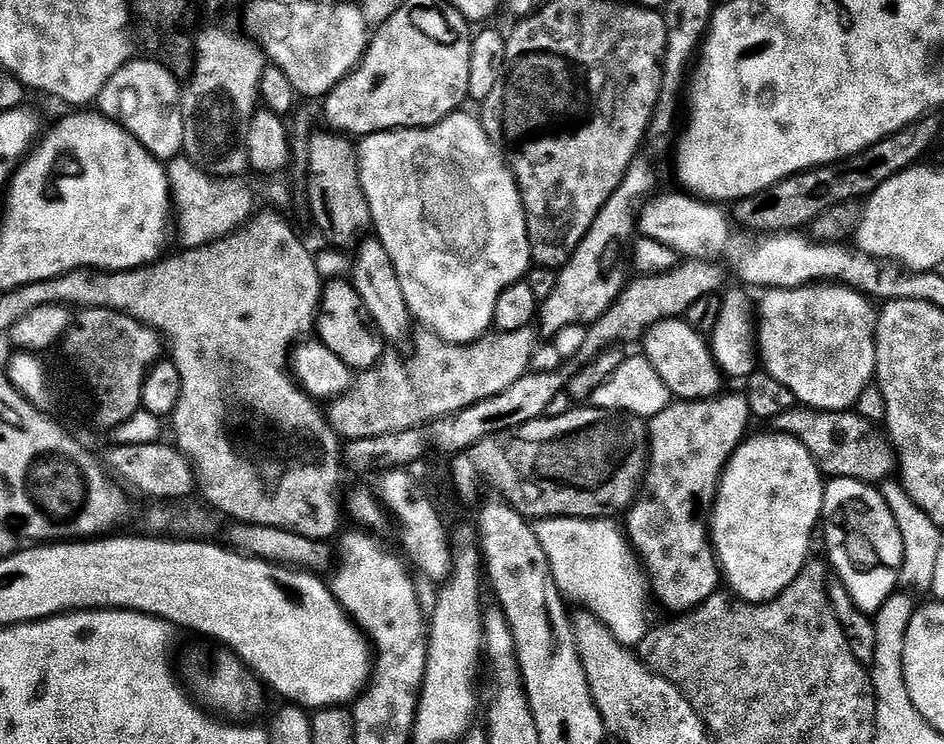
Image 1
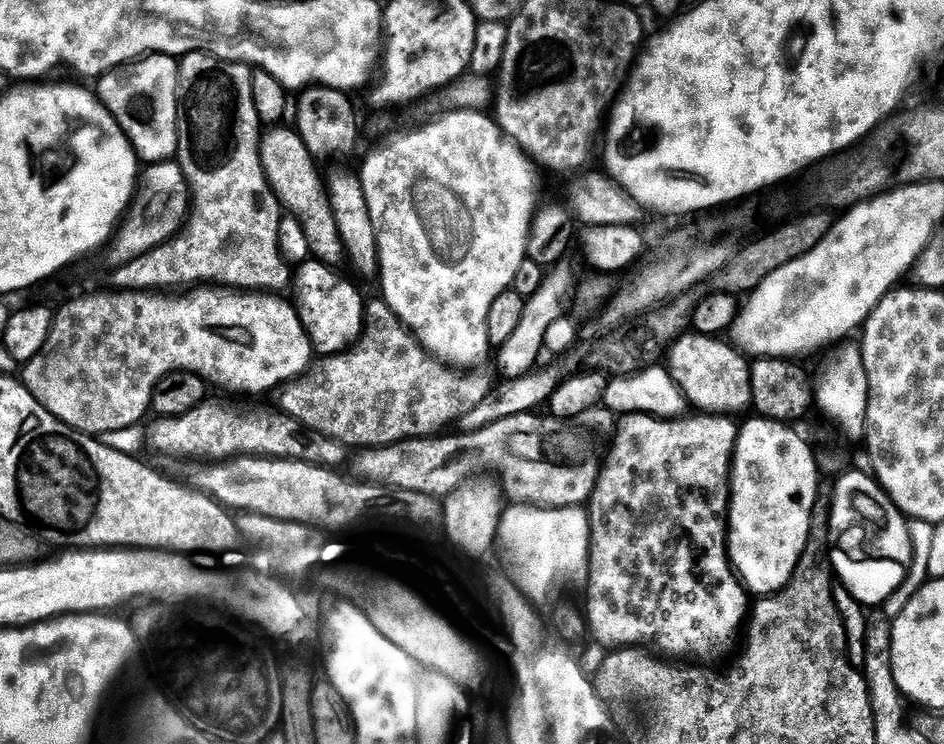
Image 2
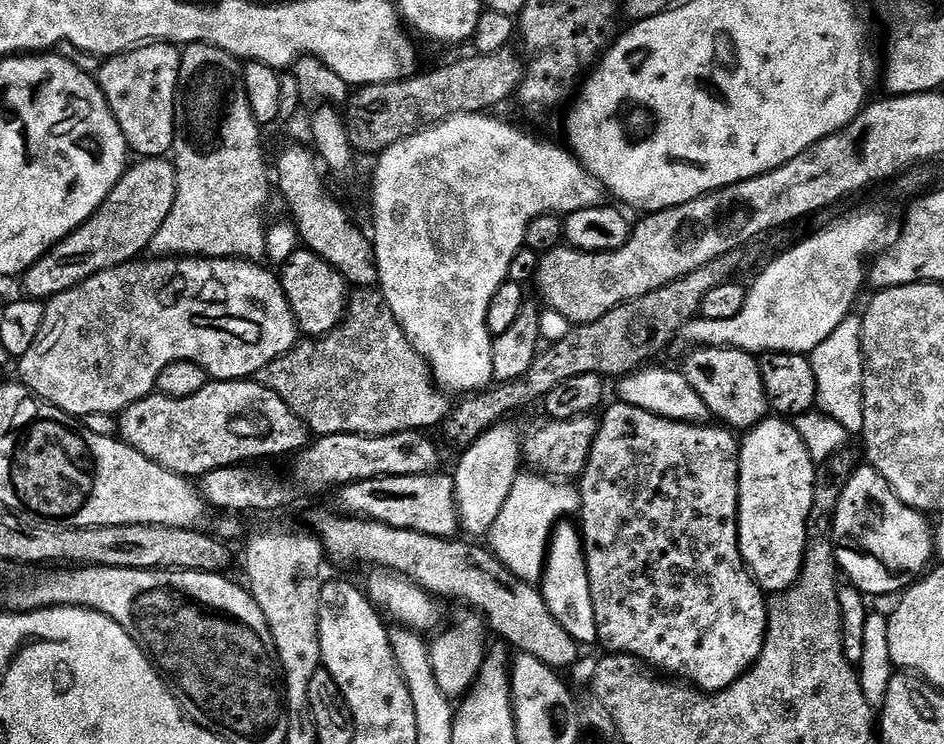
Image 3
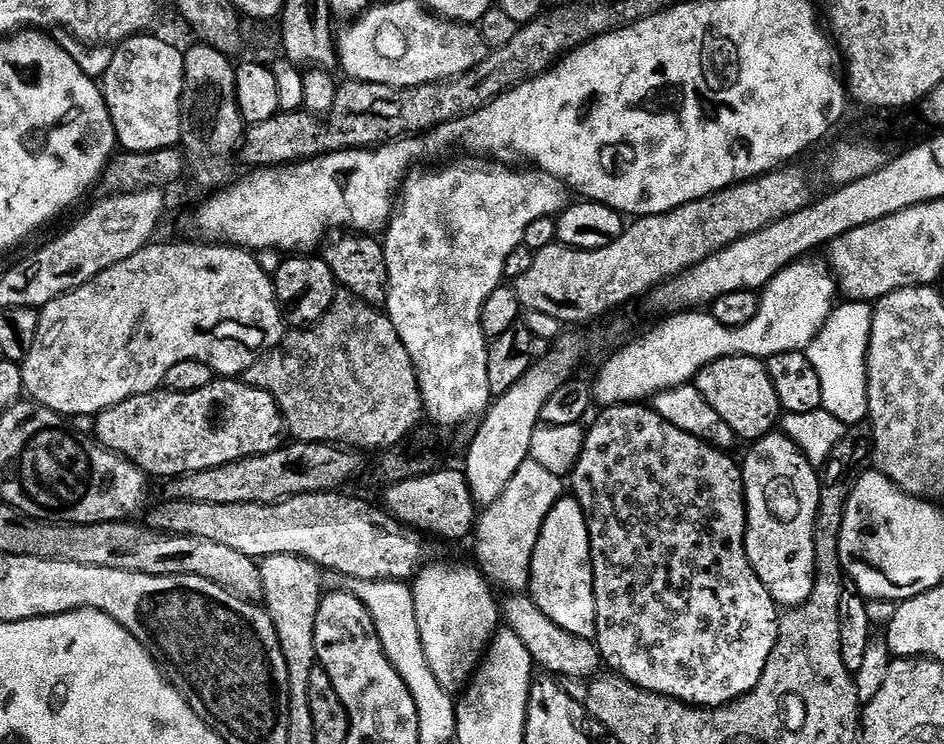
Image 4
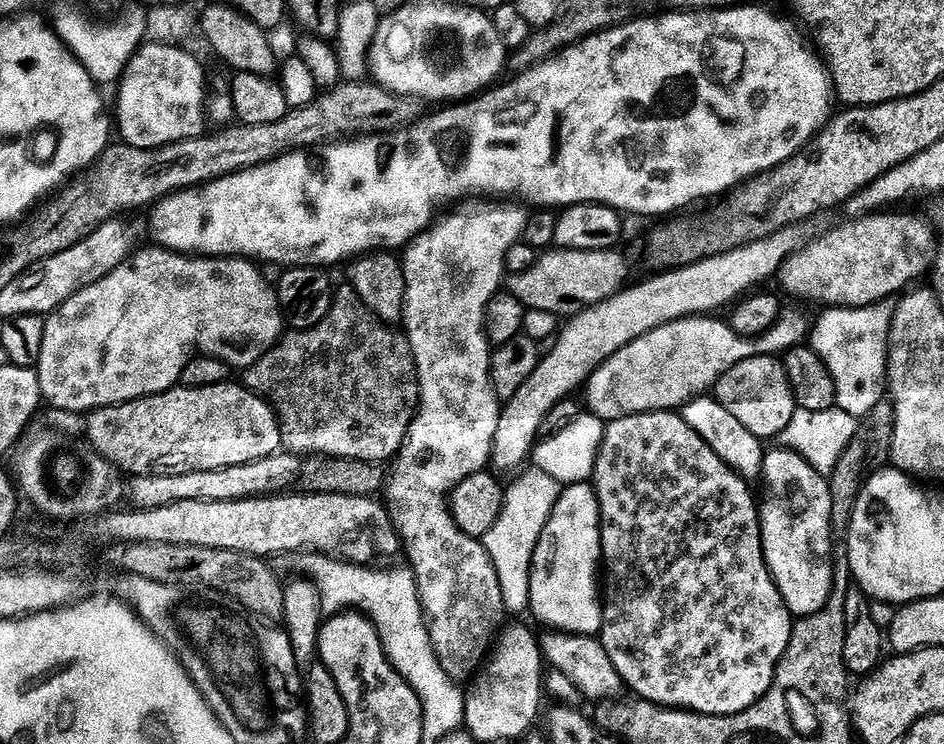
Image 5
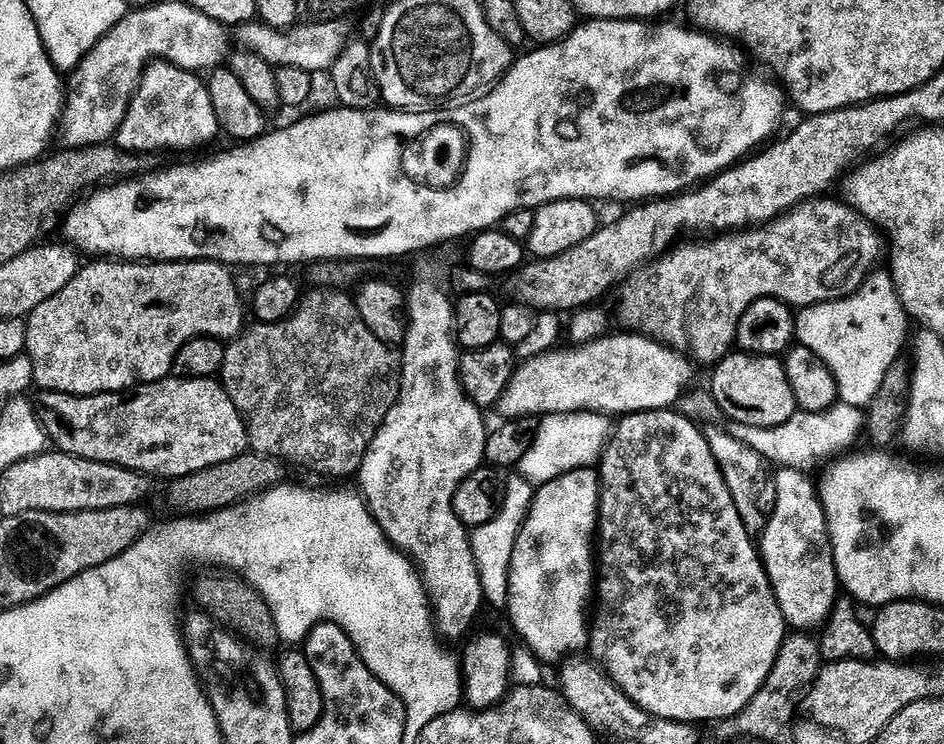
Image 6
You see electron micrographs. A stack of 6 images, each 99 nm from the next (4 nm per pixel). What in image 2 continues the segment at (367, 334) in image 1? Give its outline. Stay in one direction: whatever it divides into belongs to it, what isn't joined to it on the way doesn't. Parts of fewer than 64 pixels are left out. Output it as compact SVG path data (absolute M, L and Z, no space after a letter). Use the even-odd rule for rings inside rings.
M308 258L301 268L298 268L298 276L304 280L313 280L313 292L309 294L308 300L298 304L300 321L303 322L308 331L308 336L312 339L312 345L317 353L321 352L321 357L336 356L340 352L346 352L350 348L355 348L360 343L361 337L365 334L366 329L366 299L347 280L344 276L336 273L337 269L331 264L324 264L321 260ZM324 284L332 291L332 309L323 316L320 311L324 308L328 296L323 292ZM312 303L312 304L311 304ZM312 308L316 313L312 316Z

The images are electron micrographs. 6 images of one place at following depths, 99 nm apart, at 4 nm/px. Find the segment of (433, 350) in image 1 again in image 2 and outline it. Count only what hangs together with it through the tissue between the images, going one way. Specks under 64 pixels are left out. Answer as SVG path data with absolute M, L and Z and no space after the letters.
M376 298L376 301L369 303L366 308L366 326L365 334L361 337L361 341L355 348L350 348L346 352L340 352L336 356L329 356L323 361L324 366L318 371L313 371L303 378L289 383L287 387L279 393L280 402L284 406L283 411L291 416L293 420L299 420L305 429L318 432L322 436L327 436L333 442L341 442L348 444L366 444L365 447L375 449L383 448L388 444L399 444L404 440L414 440L417 438L430 438L435 434L441 433L447 424L455 425L462 418L462 414L467 414L469 410L474 410L474 406L478 406L478 402L482 402L482 398L486 398L494 387L492 376L488 372L476 372L480 370L461 370L459 367L445 362L439 356L432 355L427 348L412 334L412 332L403 324L402 321L395 316L390 310L390 306L384 303L383 299Z

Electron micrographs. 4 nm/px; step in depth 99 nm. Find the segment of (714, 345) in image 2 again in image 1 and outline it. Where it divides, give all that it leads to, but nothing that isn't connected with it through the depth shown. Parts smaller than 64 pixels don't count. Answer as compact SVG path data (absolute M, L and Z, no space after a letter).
M673 318L658 322L648 329L642 337L643 355L648 357L650 366L658 370L658 378L666 382L677 401L710 400L721 395L720 388L726 383L726 377L712 357L709 341L698 331L689 326L687 319Z

